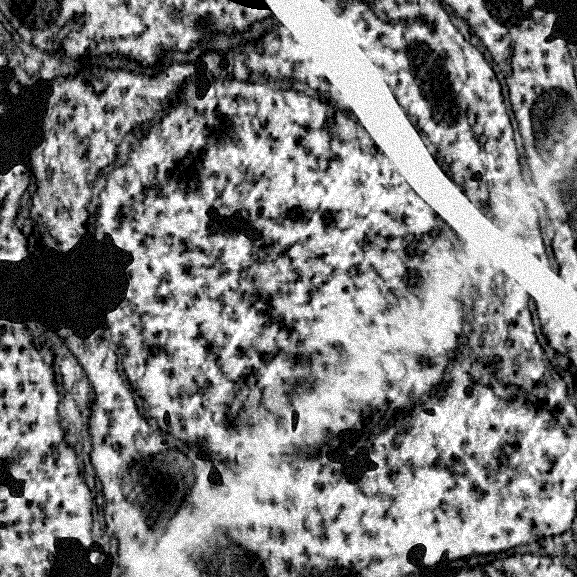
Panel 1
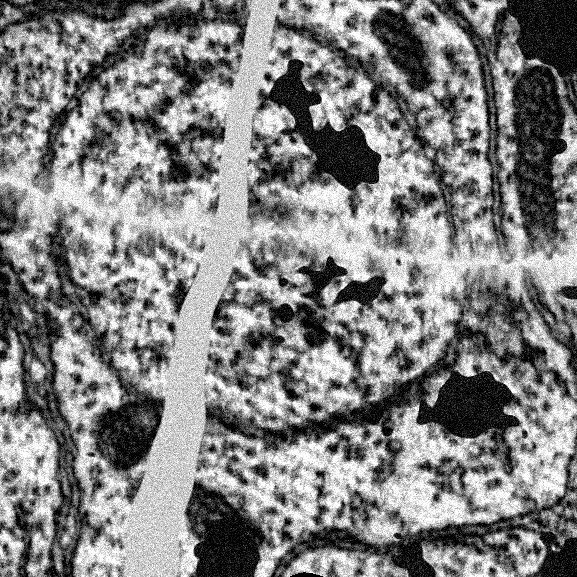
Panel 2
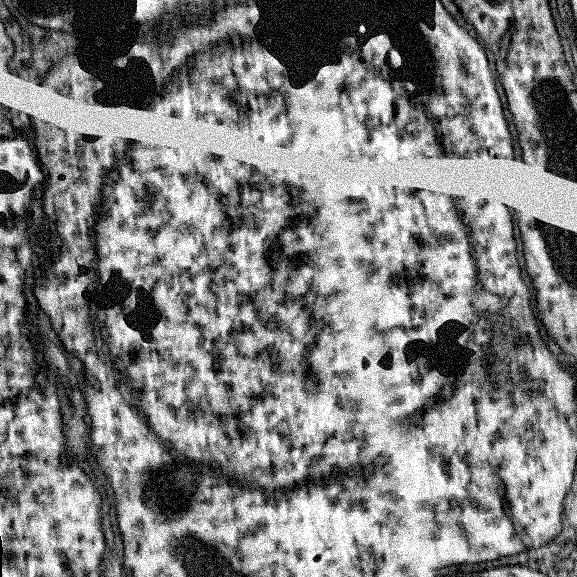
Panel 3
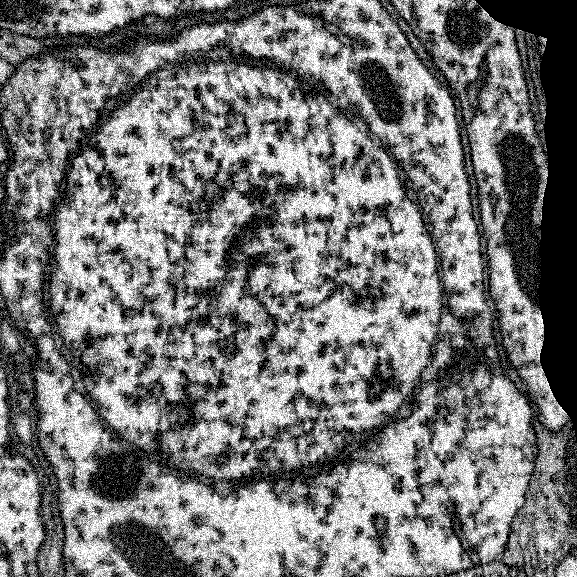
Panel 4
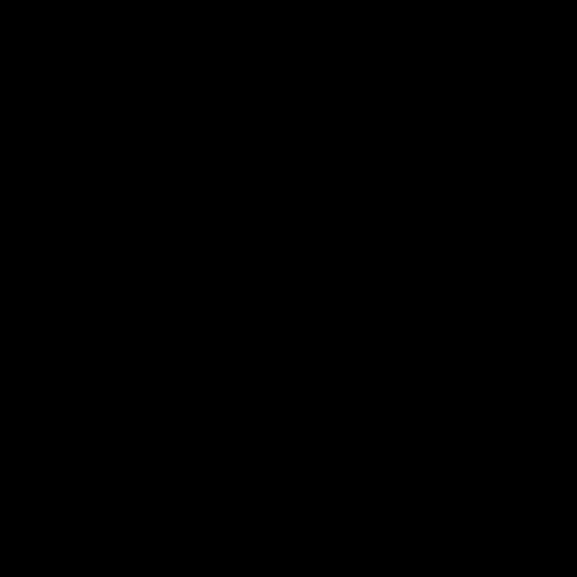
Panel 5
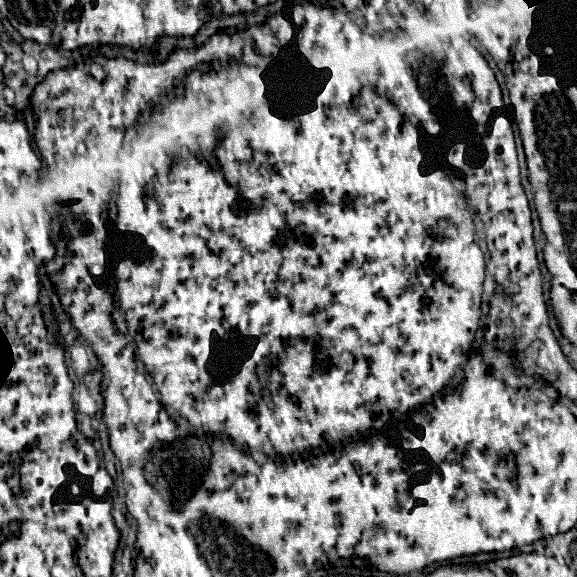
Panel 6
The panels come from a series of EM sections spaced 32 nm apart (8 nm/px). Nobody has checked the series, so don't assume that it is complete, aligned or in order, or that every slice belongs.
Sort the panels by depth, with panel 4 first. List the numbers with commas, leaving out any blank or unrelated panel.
4, 3, 2, 6, 1

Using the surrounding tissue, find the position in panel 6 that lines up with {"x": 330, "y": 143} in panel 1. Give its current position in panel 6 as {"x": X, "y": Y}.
{"x": 356, "y": 124}

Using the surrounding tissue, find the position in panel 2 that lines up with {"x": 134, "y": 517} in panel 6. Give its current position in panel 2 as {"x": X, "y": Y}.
{"x": 81, "y": 482}

